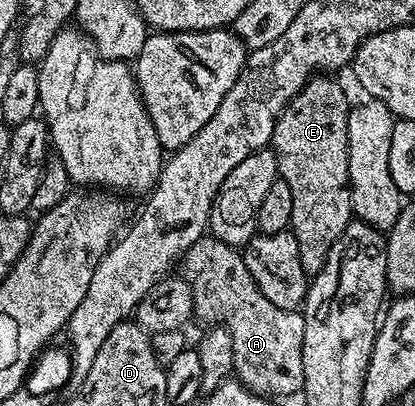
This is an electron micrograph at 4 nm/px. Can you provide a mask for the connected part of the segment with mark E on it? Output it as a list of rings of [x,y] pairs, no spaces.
[[[321,73],[312,76],[308,80],[308,84],[295,96],[286,106],[284,112],[278,117],[276,128],[272,134],[272,142],[270,148],[277,157],[277,169],[279,178],[286,181],[286,185],[290,185],[290,194],[294,197],[294,213],[292,214],[292,226],[290,228],[292,236],[298,241],[298,255],[302,257],[302,269],[310,277],[317,275],[322,269],[322,265],[326,265],[326,257],[330,253],[330,249],[334,245],[334,241],[338,241],[338,237],[342,237],[342,233],[346,229],[348,223],[353,222],[354,212],[352,210],[352,193],[348,190],[348,142],[346,141],[346,125],[348,124],[348,113],[350,110],[350,102],[348,103],[348,95],[344,92],[342,84],[328,73]]]

